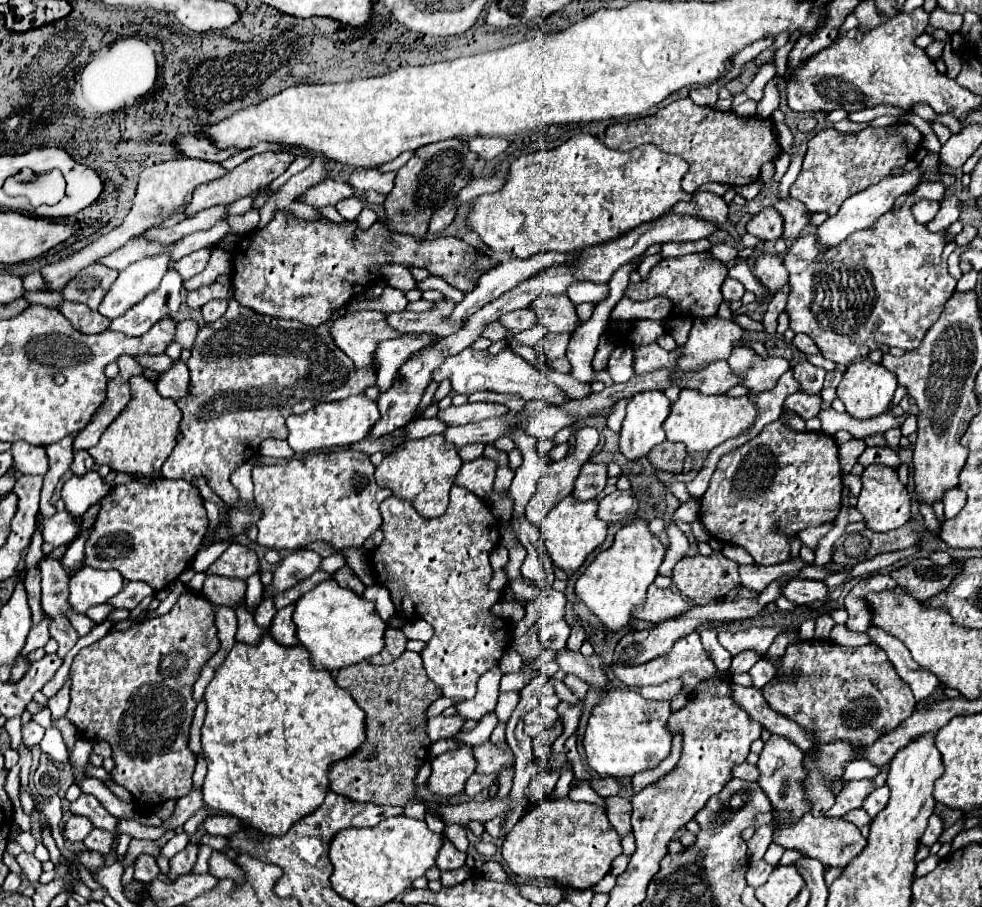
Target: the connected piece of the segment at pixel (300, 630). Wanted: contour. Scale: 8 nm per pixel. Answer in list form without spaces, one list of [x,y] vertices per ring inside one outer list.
[[[334,579],[318,583],[312,591],[296,601],[294,611],[296,635],[308,649],[312,667],[316,671],[340,671],[344,667],[366,661],[384,649],[386,623],[374,609],[374,603],[358,597],[354,591],[340,587]]]

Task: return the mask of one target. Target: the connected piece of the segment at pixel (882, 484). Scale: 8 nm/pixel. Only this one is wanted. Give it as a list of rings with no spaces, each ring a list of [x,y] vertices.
[[[868,465],[862,473],[862,491],[856,509],[862,513],[866,527],[872,531],[890,531],[904,525],[910,519],[910,495],[898,481],[896,469],[888,465]]]

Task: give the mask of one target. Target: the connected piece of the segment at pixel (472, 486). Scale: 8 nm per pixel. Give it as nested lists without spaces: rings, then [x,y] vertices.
[[[476,459],[470,463],[464,463],[458,477],[456,477],[456,485],[466,487],[468,491],[472,491],[476,497],[480,497],[482,501],[488,501],[494,485],[494,477],[496,477],[496,463],[492,459]]]

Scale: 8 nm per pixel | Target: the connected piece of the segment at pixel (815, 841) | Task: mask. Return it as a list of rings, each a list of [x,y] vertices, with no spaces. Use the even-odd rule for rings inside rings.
[[[770,809],[768,813],[754,815],[752,827],[758,829],[762,825],[772,827],[772,831],[774,831],[772,841],[774,843],[778,843],[786,849],[798,849],[806,857],[814,857],[814,859],[818,859],[818,861],[822,861],[824,865],[830,865],[830,867],[846,867],[866,847],[866,839],[862,837],[860,829],[854,823],[848,823],[848,821],[842,821],[842,819],[832,819],[832,817],[814,817],[812,811],[806,811],[796,821],[782,821],[780,811]]]

